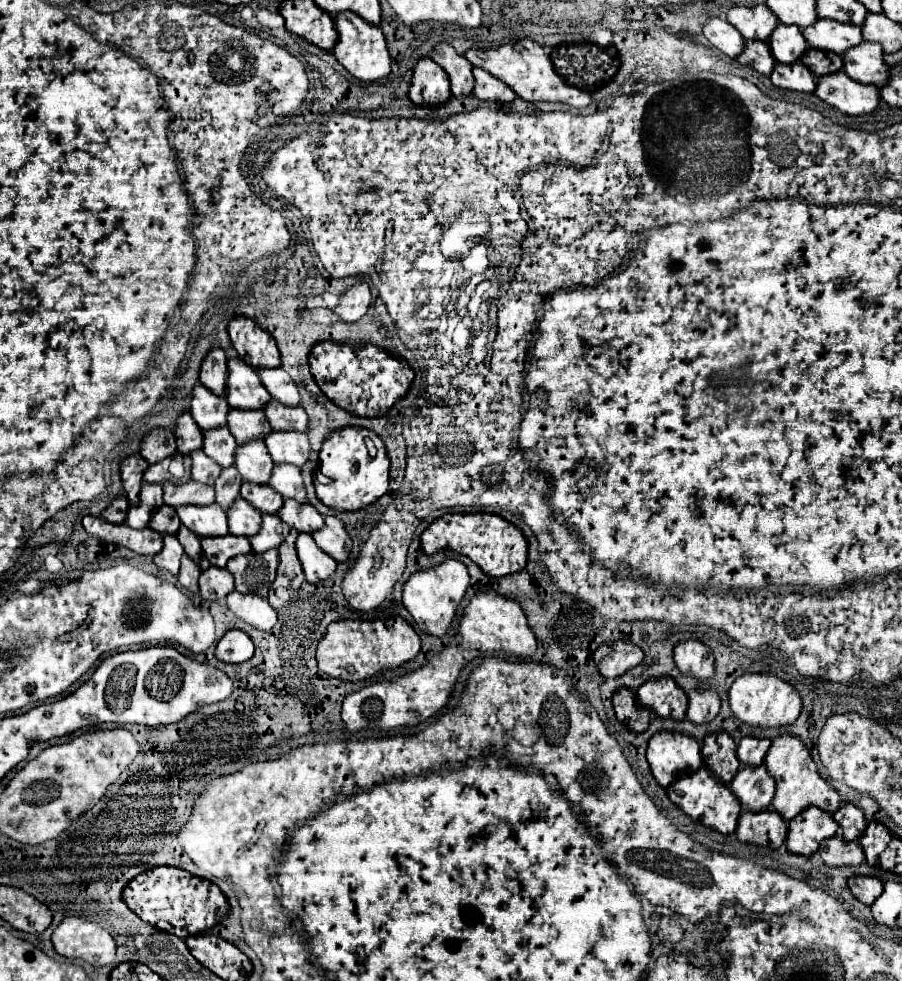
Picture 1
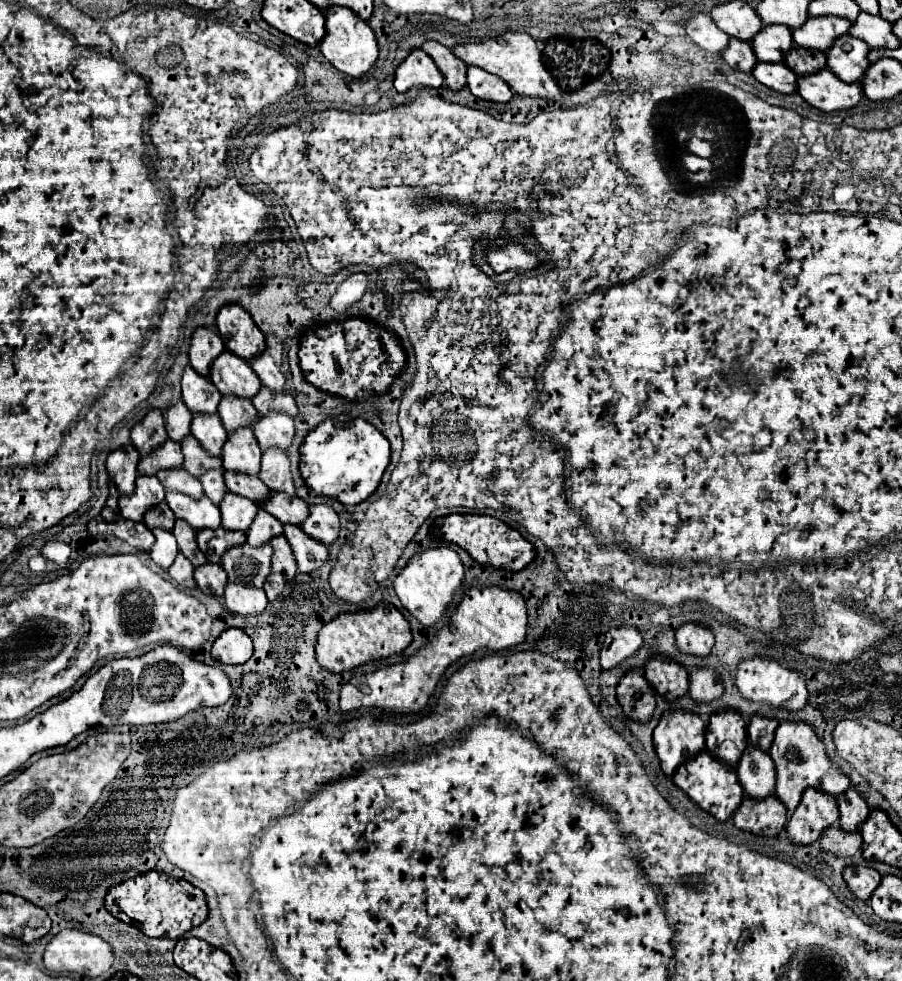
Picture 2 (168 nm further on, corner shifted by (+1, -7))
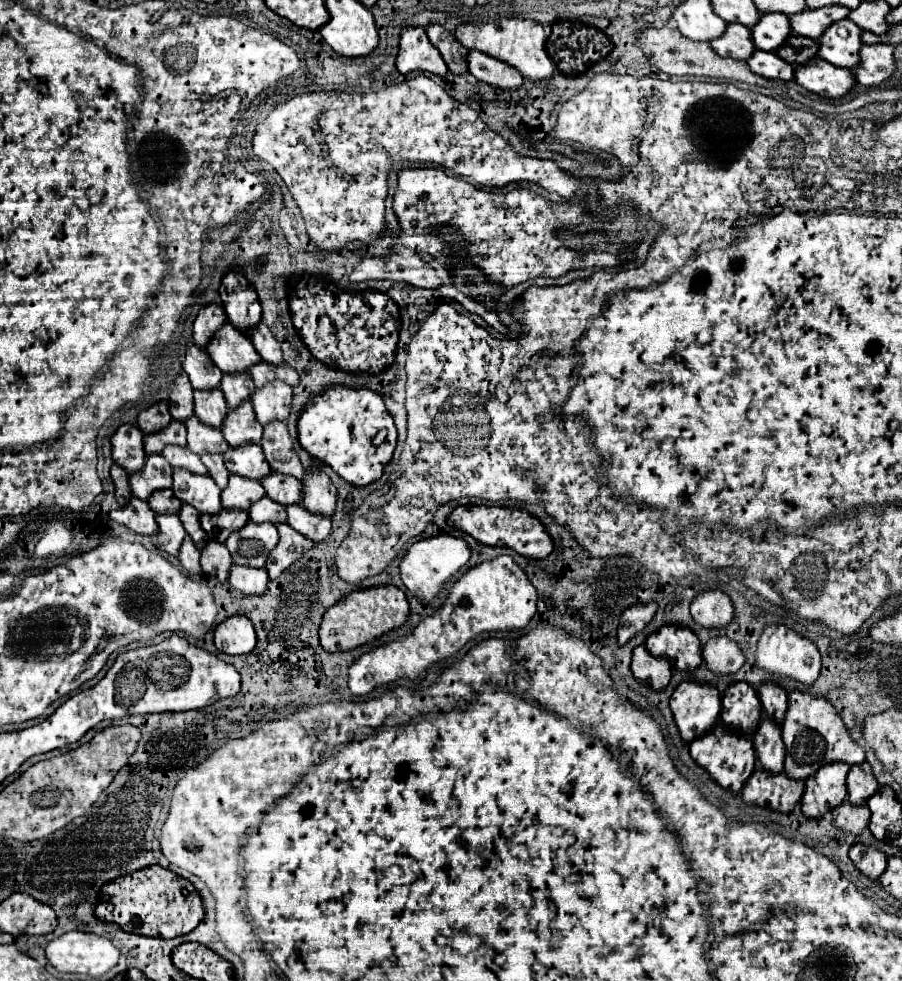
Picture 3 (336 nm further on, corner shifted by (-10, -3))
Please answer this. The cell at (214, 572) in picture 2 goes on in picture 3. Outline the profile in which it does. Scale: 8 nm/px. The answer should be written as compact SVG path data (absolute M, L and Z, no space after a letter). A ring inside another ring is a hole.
M210 541L210 543L204 547L204 551L202 551L200 565L202 565L202 571L204 571L208 577L216 577L218 581L226 581L228 575L230 575L232 557L230 557L226 545Z

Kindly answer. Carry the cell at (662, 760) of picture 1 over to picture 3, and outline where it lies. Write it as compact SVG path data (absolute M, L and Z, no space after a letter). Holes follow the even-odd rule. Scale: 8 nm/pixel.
M680 683L670 697L670 709L680 731L682 741L688 745L718 725L720 693L702 683Z

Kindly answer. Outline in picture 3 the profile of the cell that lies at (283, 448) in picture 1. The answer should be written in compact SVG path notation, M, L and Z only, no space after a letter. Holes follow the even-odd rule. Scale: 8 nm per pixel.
M274 381L262 389L256 389L252 395L252 405L256 411L256 419L262 425L270 421L286 421L292 409L292 387L280 381Z

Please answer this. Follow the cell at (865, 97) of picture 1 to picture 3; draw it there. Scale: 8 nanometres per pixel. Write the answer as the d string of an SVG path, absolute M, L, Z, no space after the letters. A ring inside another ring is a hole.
M814 57L806 65L798 65L794 71L798 85L824 99L842 99L856 85L852 75L852 71L834 67L820 57Z

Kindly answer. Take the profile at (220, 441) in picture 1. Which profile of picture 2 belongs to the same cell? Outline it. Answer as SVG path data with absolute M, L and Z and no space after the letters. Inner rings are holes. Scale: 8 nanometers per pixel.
M193 413L191 421L191 435L211 453L219 455L223 443L227 441L227 431L221 423L221 417L217 413L203 415L203 413Z

